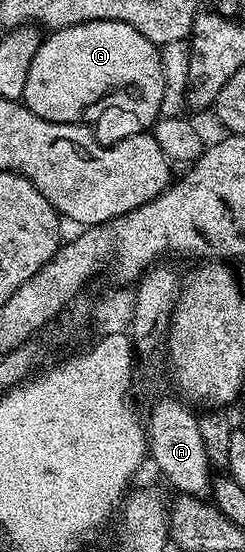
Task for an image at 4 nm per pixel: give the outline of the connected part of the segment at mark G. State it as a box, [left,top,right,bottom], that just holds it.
[21,20,166,124]

